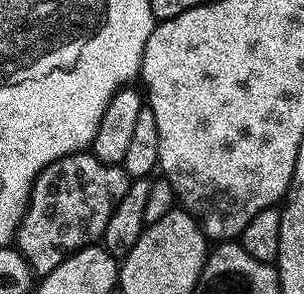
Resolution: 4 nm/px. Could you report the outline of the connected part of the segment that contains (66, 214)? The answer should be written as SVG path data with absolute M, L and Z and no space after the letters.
M90 150L74 152L49 164L30 186L30 201L16 233L18 253L26 259L31 273L41 278L72 253L97 245L112 210L120 206L120 198L128 194L131 183L125 168L100 162Z

